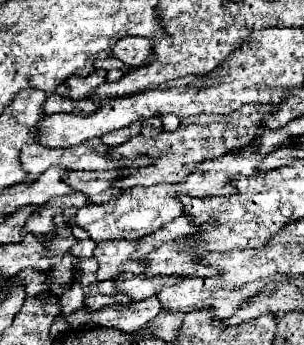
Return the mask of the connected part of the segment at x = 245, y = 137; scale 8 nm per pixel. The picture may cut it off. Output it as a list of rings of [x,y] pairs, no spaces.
[[[242,105],[242,109],[228,113],[228,115],[194,115],[180,121],[180,127],[176,131],[162,131],[156,137],[144,137],[136,135],[130,141],[118,145],[116,149],[110,149],[114,159],[120,157],[134,157],[134,155],[150,155],[154,157],[152,165],[146,165],[142,169],[130,169],[122,173],[122,179],[116,183],[118,189],[130,189],[136,185],[156,185],[156,183],[182,183],[200,163],[206,159],[214,159],[218,155],[224,155],[228,151],[242,149],[250,145],[250,141],[256,137],[256,129],[262,125],[264,117],[268,113],[274,113],[274,105]]]

